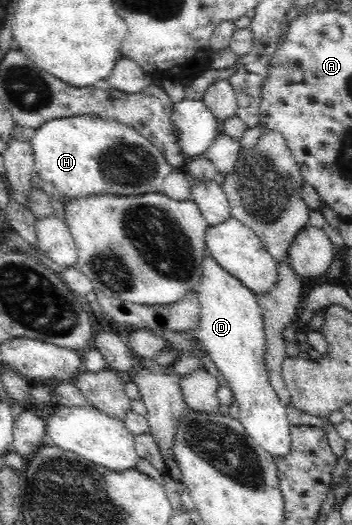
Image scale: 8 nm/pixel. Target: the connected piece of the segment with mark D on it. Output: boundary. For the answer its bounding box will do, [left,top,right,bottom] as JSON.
[195,254,292,460]

